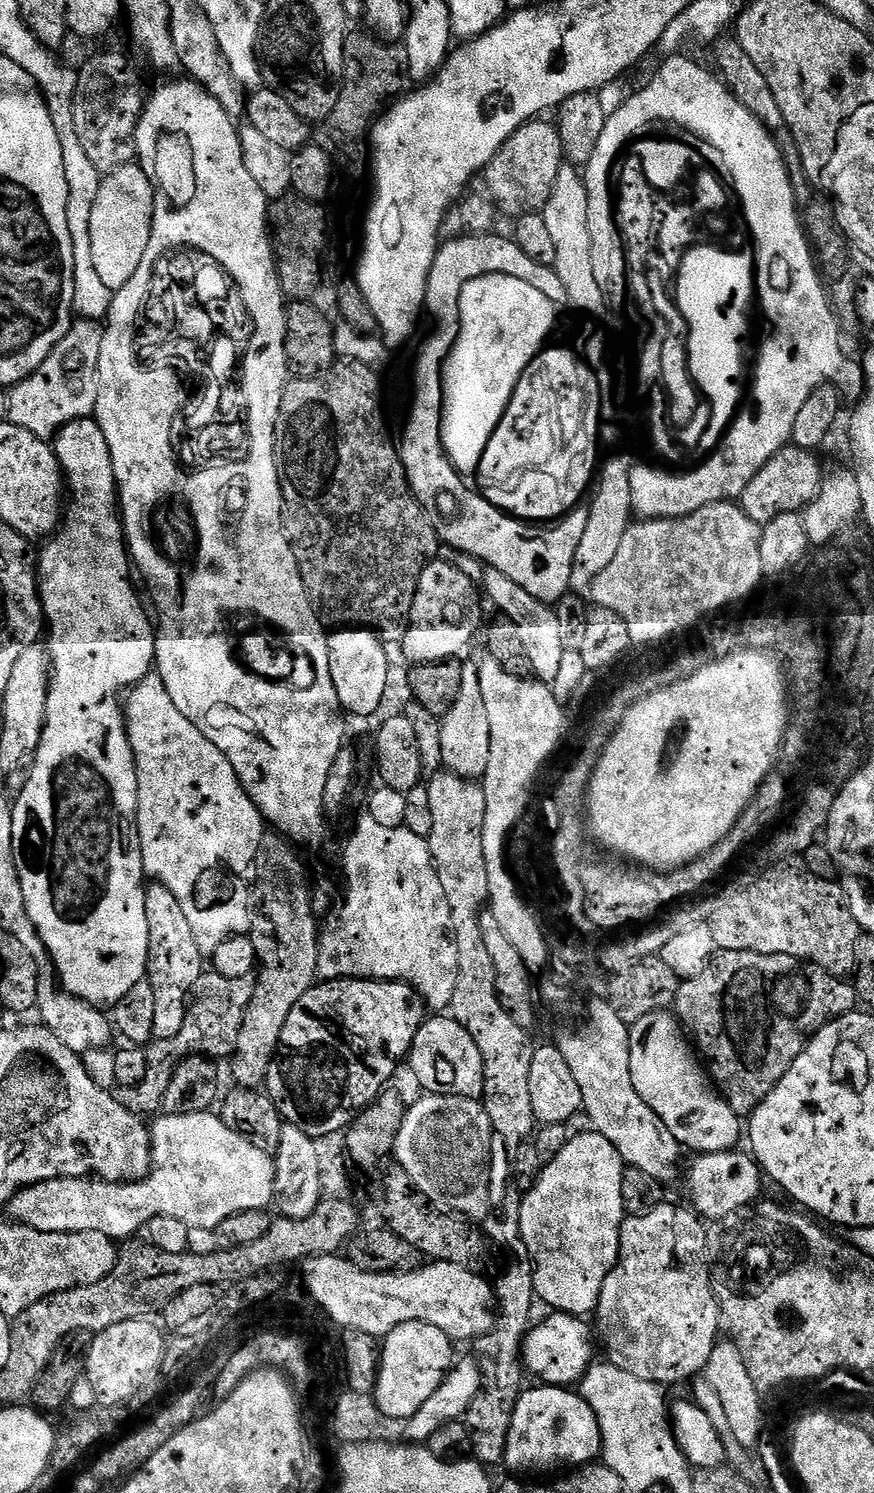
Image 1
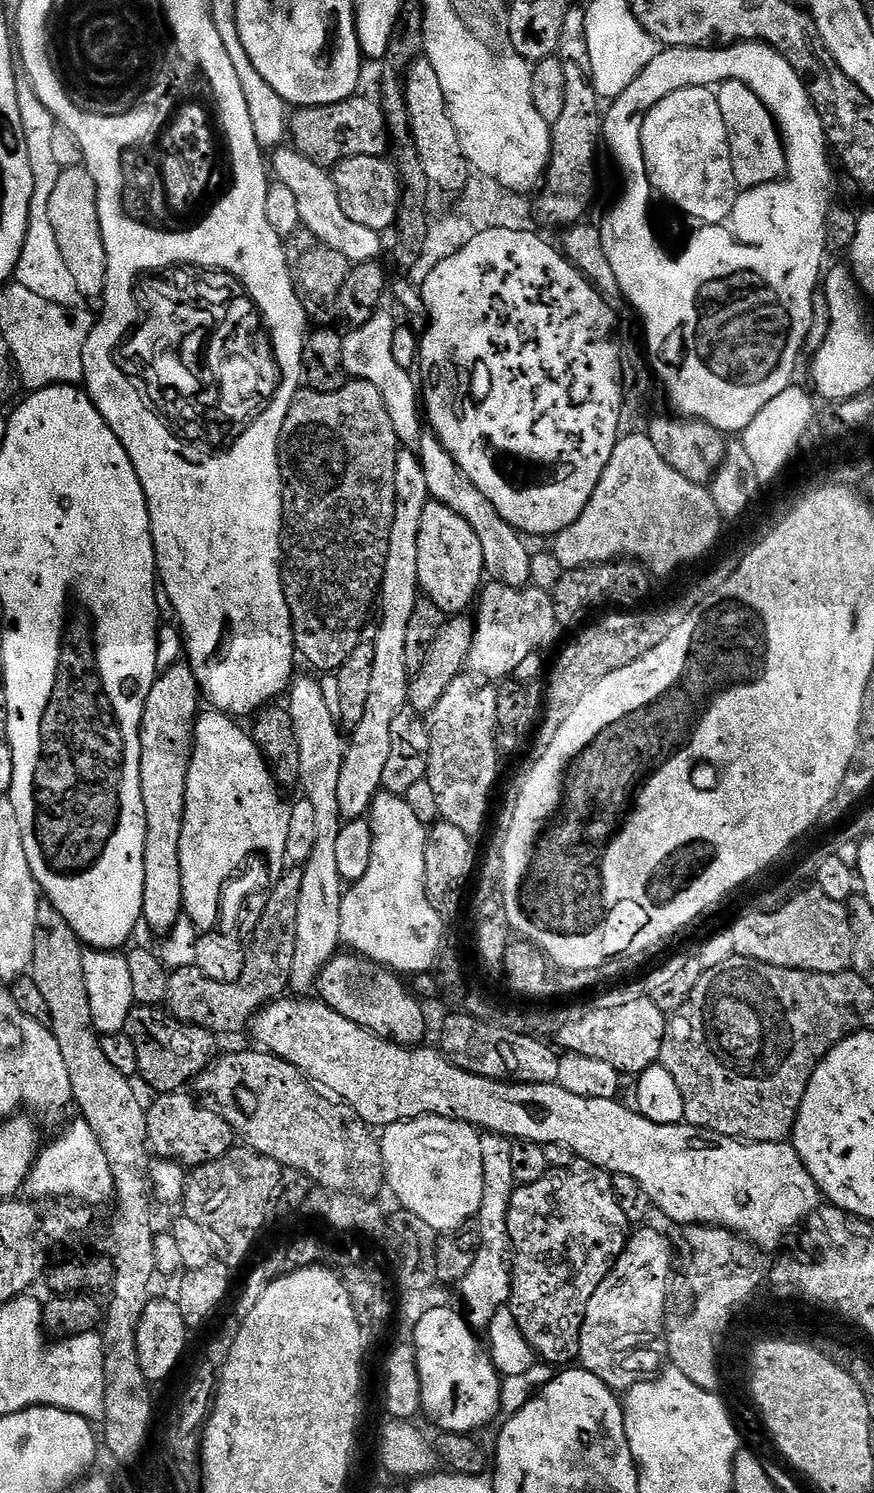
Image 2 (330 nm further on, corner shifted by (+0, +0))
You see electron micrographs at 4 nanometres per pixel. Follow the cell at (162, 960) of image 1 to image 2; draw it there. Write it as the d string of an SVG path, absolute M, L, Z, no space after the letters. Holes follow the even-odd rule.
M179 662L157 675L142 714L140 785L142 806L146 810L146 882L142 882L142 924L158 938L166 937L184 916L180 843L194 725L201 711L202 693L196 676L187 662Z

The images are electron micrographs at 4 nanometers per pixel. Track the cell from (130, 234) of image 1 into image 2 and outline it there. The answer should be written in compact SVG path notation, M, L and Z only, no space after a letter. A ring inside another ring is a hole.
M81 166L65 168L61 171L58 182L54 186L54 194L50 194L50 226L54 226L54 238L58 238L58 250L62 250L62 258L74 278L74 286L78 286L81 297L103 297L106 286L106 246L102 242L102 226L98 222L94 178L87 168Z

